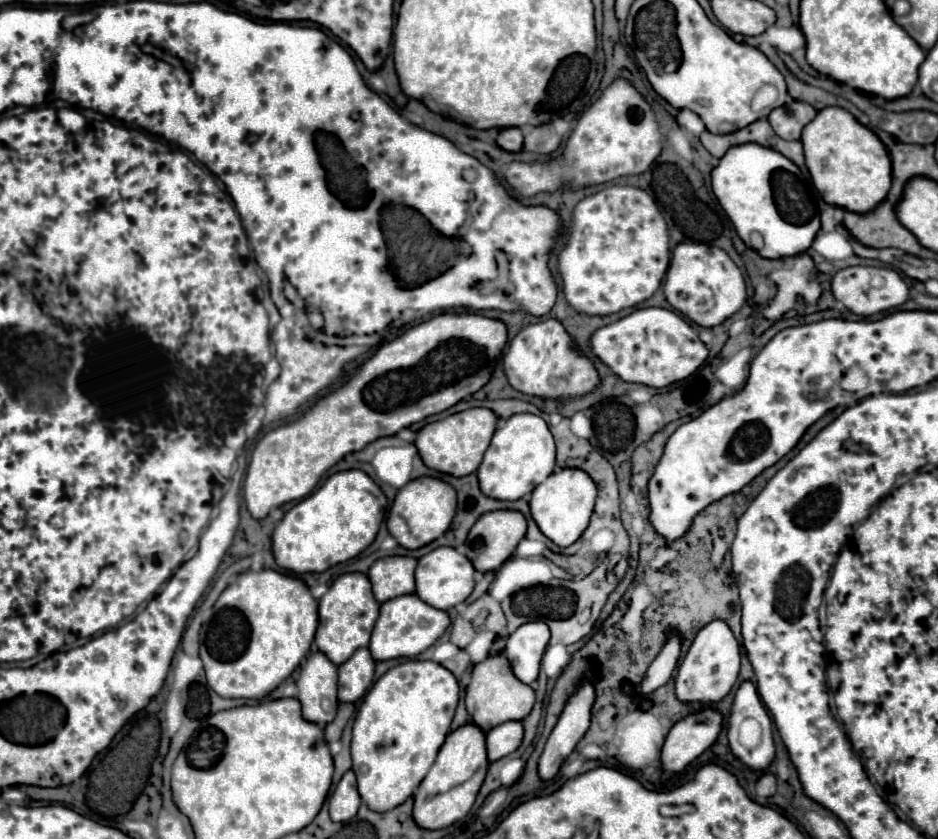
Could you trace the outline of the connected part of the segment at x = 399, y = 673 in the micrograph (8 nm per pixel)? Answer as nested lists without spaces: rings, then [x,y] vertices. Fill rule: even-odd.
[[[404,661],[388,669],[366,693],[352,727],[358,793],[374,811],[398,807],[430,771],[458,705],[456,677],[434,661]]]

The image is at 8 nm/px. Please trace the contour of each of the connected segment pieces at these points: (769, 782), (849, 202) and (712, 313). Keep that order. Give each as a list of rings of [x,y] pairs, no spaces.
[[[762,773],[756,781],[756,793],[762,797],[772,797],[776,793],[776,777],[772,773]]]
[[[842,107],[818,111],[814,121],[802,131],[802,145],[814,187],[826,203],[854,213],[866,213],[886,197],[892,184],[890,154],[878,135],[858,123],[850,111]]]
[[[684,241],[672,251],[672,261],[664,281],[668,303],[702,327],[714,327],[734,315],[746,301],[746,283],[736,263],[711,243]]]

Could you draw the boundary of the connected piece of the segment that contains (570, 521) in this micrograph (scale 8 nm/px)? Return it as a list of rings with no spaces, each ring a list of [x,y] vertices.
[[[560,469],[532,491],[530,511],[540,531],[548,539],[552,539],[560,547],[568,547],[576,543],[584,533],[584,529],[588,527],[590,515],[594,511],[594,501],[596,501],[596,485],[594,481],[590,481],[588,473],[582,473],[582,469]]]

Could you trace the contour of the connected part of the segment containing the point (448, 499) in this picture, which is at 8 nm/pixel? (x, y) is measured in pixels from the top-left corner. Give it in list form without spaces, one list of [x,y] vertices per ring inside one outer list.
[[[418,477],[418,479],[412,479],[410,483],[406,483],[398,491],[398,495],[390,507],[386,525],[388,525],[390,535],[402,547],[418,549],[418,547],[424,547],[430,541],[438,539],[450,527],[456,507],[458,507],[456,489],[450,483],[436,479],[436,477]]]

